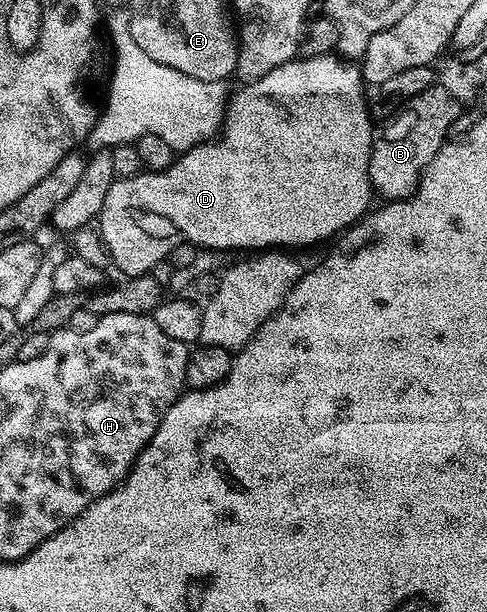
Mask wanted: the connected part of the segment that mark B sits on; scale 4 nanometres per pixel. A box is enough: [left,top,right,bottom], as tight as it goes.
[369,86,461,201]

